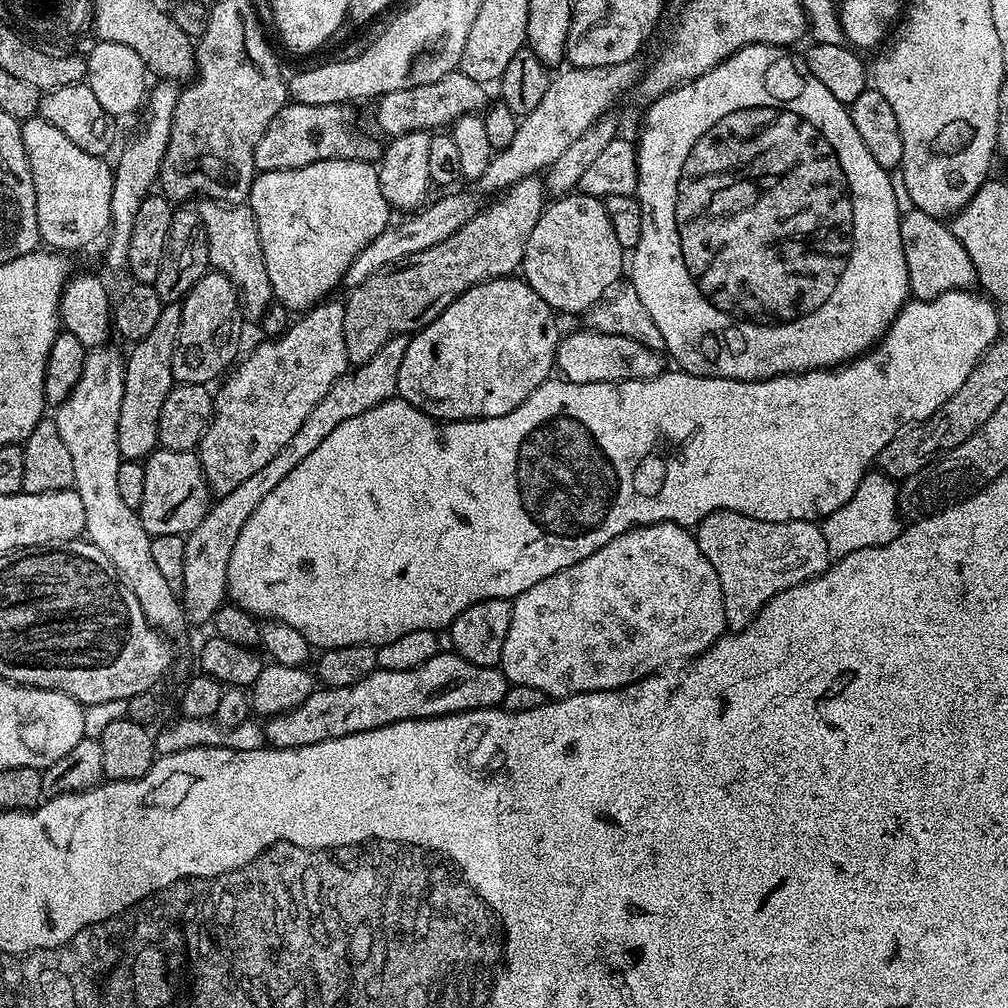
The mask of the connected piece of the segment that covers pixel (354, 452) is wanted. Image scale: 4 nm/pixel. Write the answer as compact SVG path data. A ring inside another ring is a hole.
M976 290L947 292L929 301L912 298L894 318L894 322L885 332L879 344L865 352L864 355L835 368L814 368L810 372L775 376L769 380L731 380L717 376L696 376L693 372L683 370L675 370L676 372L665 370L659 376L649 380L623 380L622 382L579 384L563 378L550 378L542 386L538 386L538 390L534 390L534 394L530 394L530 398L526 398L526 402L522 402L522 406L518 406L510 414L485 420L449 420L447 422L441 422L432 416L427 416L425 412L418 410L405 400L399 398L387 400L354 418L346 418L346 422L334 426L334 430L330 430L330 434L326 434L326 438L322 438L322 442L318 442L318 447L312 453L306 454L306 458L302 458L302 462L298 462L298 466L294 466L294 470L290 470L290 474L286 474L286 478L282 478L282 482L278 482L278 486L274 486L274 490L270 490L270 494L266 494L266 498L262 498L262 502L258 502L254 514L250 514L250 518L246 518L246 526L242 526L242 534L238 534L238 542L234 542L234 550L230 554L227 599L237 608L254 617L263 618L265 621L280 620L286 626L294 626L294 630L298 630L298 634L302 634L302 638L306 638L309 644L320 650L337 648L338 646L354 646L355 644L379 646L386 642L394 642L394 638L402 638L402 634L410 634L410 630L436 632L441 630L440 628L447 629L454 622L454 618L458 618L458 614L462 614L462 610L483 600L511 601L513 598L521 596L526 590L530 590L530 586L538 586L538 582L542 582L542 578L550 578L550 574L558 574L558 570L566 570L566 566L574 566L574 562L582 562L582 558L594 554L594 550L602 550L602 546L606 546L606 542L618 538L618 534L629 532L630 529L638 528L641 524L661 524L665 520L692 530L710 514L719 511L746 514L750 518L758 518L762 522L819 521L823 517L834 514L839 507L846 506L846 502L854 497L864 476L879 461L880 452L886 446L886 442L890 442L890 438L894 438L894 434L898 434L901 428L909 424L916 424L919 420L930 418L930 414L934 414L934 410L938 410L938 406L942 406L942 402L946 402L950 398L954 398L954 394L958 394L962 382L966 382L966 378L970 378L970 372L974 370L974 366L985 356L1001 335L1002 329L1000 329L1000 320L996 317L995 307L997 308L997 305L987 295Z

